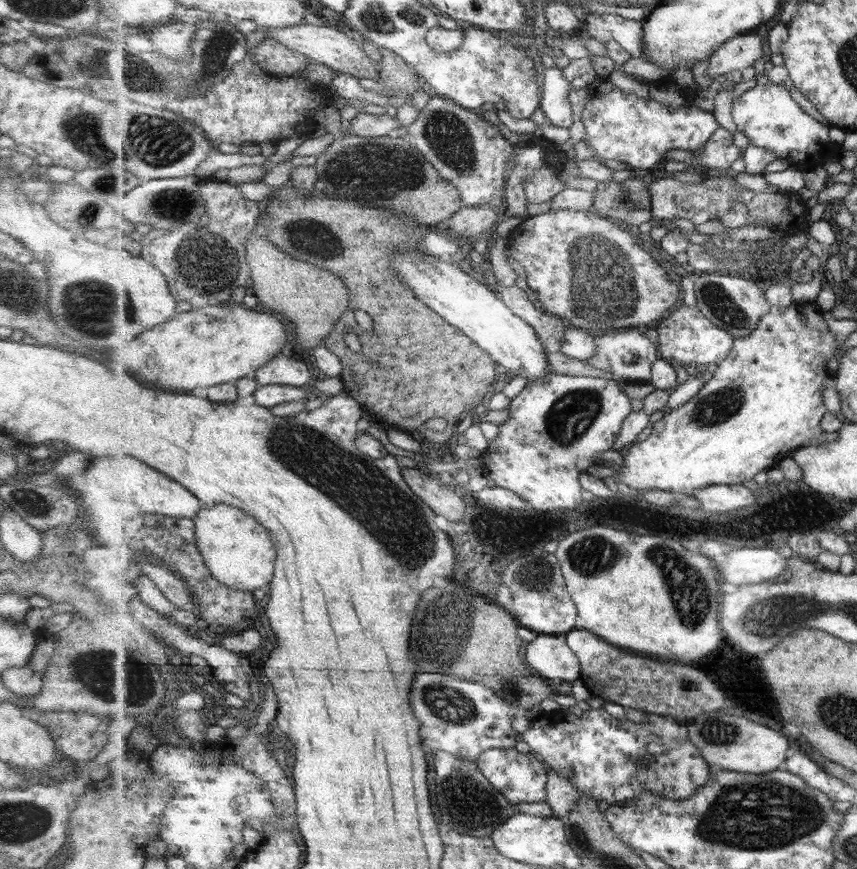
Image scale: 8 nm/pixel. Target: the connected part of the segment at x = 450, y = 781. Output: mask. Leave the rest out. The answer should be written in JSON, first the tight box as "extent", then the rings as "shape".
{"extent":[431,750,557,838],"shape":[[[443,750],[434,752],[435,789],[431,790],[433,810],[437,812],[437,820],[461,834],[487,838],[509,818],[517,814],[527,814],[544,818],[557,818],[547,802],[539,803],[511,803],[504,794],[497,790],[492,782],[481,772],[476,761],[461,760]]]}

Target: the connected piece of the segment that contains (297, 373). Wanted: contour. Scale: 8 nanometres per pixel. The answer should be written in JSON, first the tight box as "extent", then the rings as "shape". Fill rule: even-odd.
{"extent":[253,351,311,387],"shape":[[[290,351],[277,354],[269,364],[259,368],[253,375],[261,386],[288,385],[304,387],[311,380],[309,366],[300,361]]]}

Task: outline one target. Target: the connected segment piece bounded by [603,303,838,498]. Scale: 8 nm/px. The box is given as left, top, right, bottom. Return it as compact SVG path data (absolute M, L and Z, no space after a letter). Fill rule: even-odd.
M793 303L791 306L786 307L772 305L772 309L767 315L761 317L761 323L759 323L759 327L755 331L751 331L751 334L747 337L735 338L731 355L718 365L712 378L697 396L677 410L665 411L663 418L652 424L645 436L633 443L626 455L623 455L622 466L612 466L617 476L605 477L603 478L604 481L616 492L617 497L640 498L643 491L653 489L663 489L667 492L675 493L677 496L683 494L692 496L696 490L705 487L722 484L741 485L745 480L753 480L759 472L777 467L784 458L792 457L799 447L803 447L803 444L804 446L820 445L831 439L836 439L838 437L837 432L825 433L823 428L821 428L821 420L829 412L825 407L825 398L823 398L825 382L827 382L827 378L832 378L832 374L827 368L827 362L829 362L829 358L835 357L835 354L837 355L837 336L831 332L825 316L823 316L822 311L815 303Z

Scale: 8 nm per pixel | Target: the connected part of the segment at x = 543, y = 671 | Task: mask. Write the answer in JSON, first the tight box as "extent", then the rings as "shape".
{"extent":[526,634,582,683],"shape":[[[539,634],[526,645],[526,663],[541,677],[558,678],[572,683],[580,678],[582,666],[567,640],[549,634]]]}

